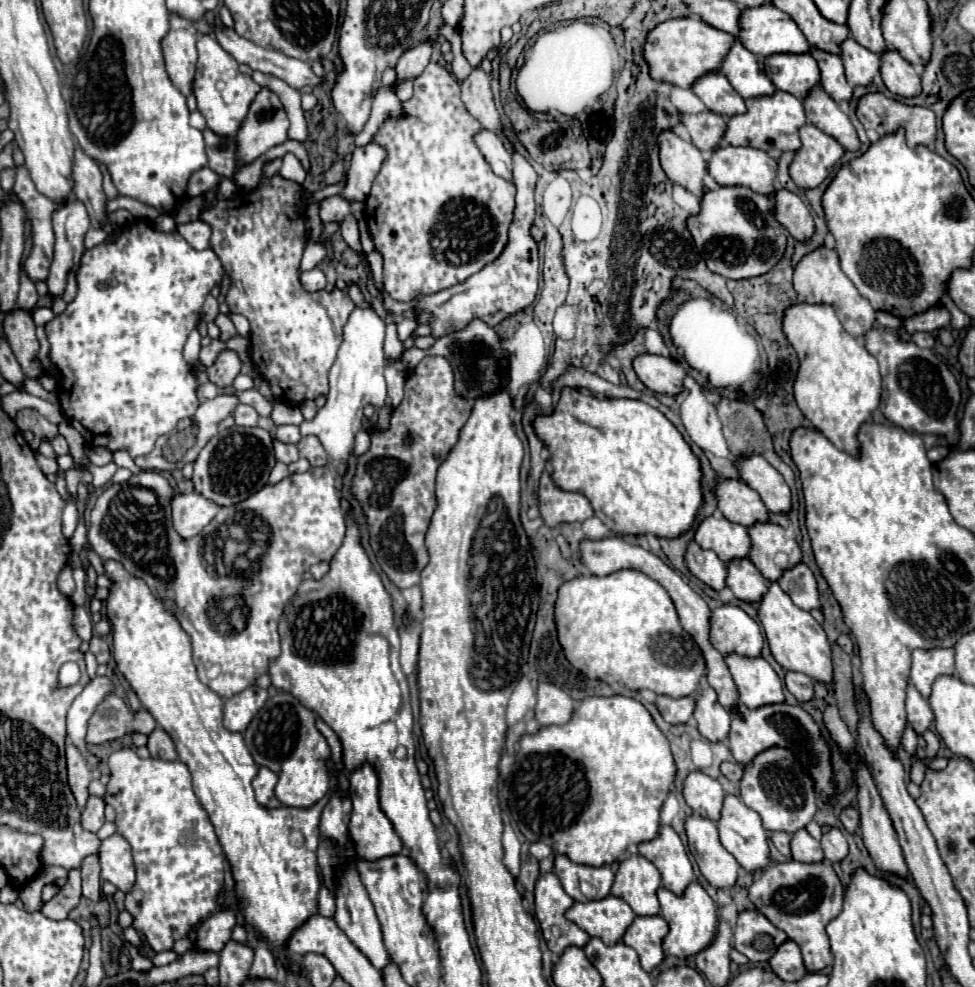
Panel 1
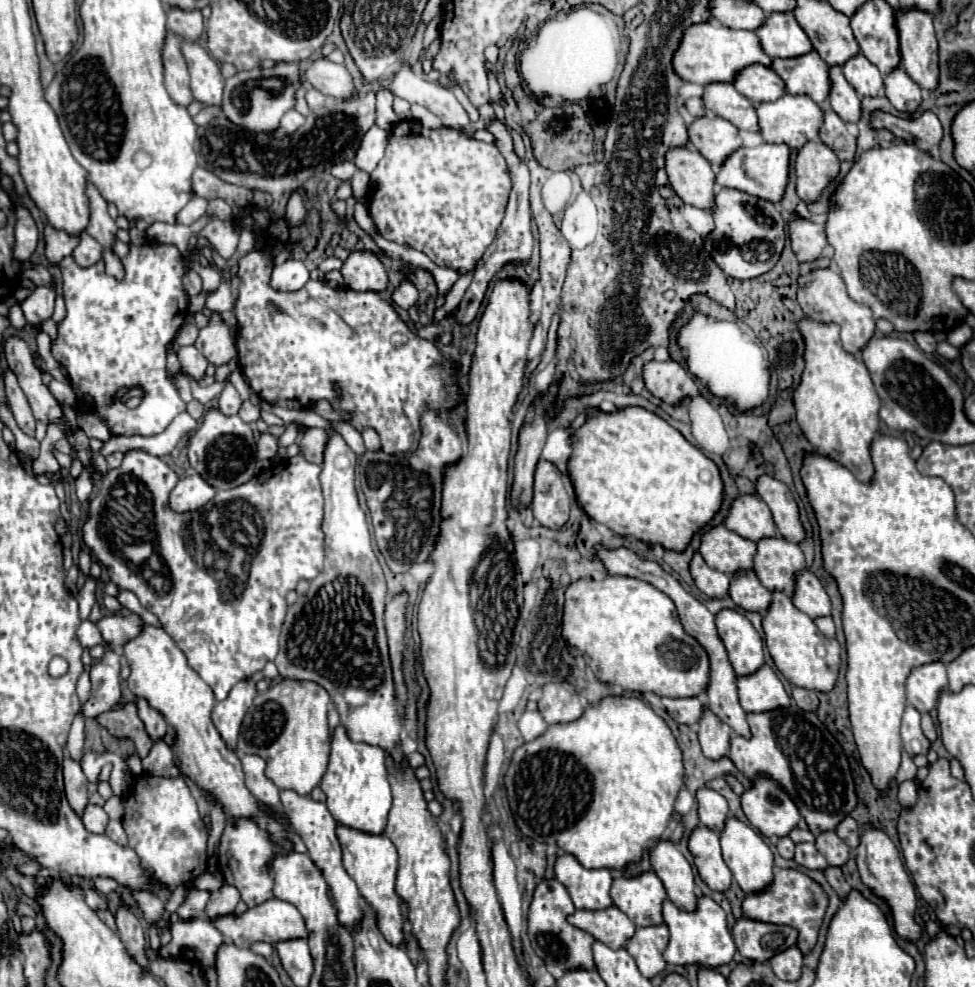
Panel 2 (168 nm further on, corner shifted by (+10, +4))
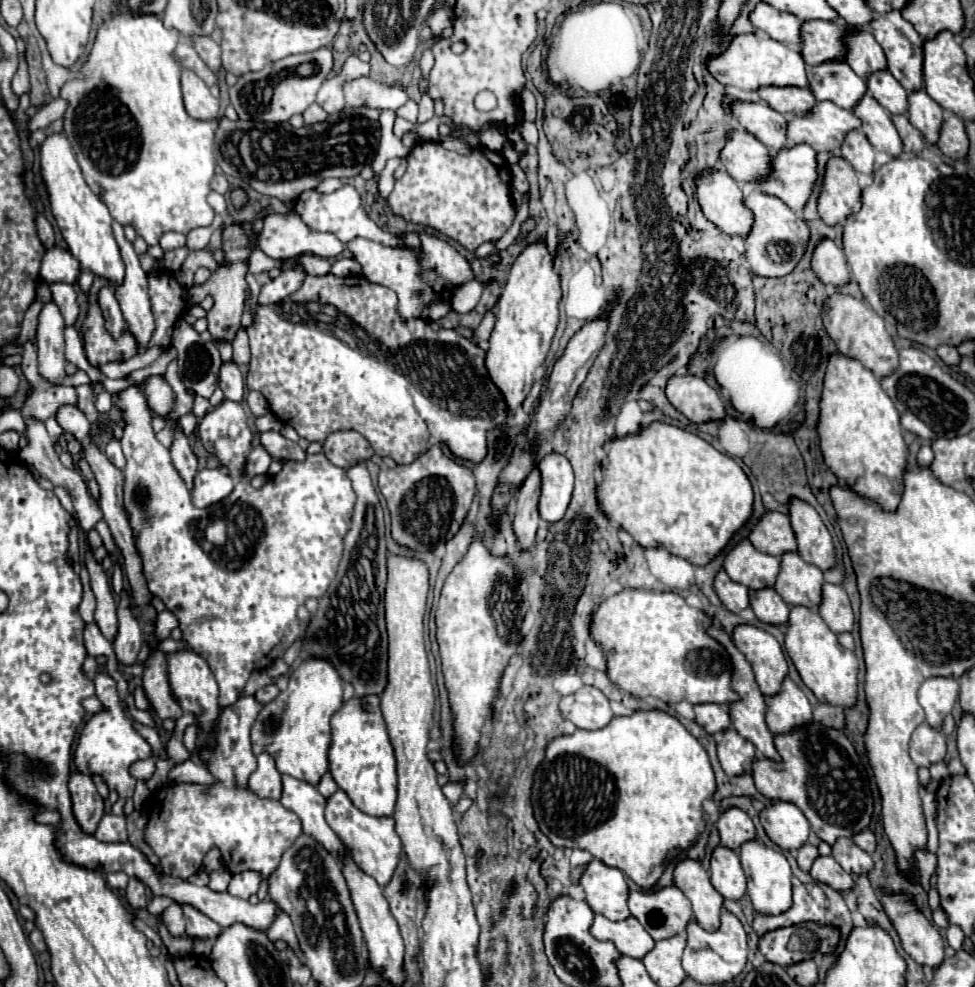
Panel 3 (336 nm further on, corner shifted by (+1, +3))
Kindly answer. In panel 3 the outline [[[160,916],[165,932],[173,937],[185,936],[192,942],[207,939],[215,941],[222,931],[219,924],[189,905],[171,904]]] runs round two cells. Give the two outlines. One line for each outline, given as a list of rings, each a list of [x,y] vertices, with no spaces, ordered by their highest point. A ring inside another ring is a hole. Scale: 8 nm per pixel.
[[[171,904],[161,913],[161,922],[165,932],[173,937],[186,937],[185,919],[183,908],[180,904]]]
[[[189,905],[182,906],[182,908],[187,939],[190,939],[192,942],[207,939],[215,941],[217,936],[221,934],[222,928],[211,918]]]

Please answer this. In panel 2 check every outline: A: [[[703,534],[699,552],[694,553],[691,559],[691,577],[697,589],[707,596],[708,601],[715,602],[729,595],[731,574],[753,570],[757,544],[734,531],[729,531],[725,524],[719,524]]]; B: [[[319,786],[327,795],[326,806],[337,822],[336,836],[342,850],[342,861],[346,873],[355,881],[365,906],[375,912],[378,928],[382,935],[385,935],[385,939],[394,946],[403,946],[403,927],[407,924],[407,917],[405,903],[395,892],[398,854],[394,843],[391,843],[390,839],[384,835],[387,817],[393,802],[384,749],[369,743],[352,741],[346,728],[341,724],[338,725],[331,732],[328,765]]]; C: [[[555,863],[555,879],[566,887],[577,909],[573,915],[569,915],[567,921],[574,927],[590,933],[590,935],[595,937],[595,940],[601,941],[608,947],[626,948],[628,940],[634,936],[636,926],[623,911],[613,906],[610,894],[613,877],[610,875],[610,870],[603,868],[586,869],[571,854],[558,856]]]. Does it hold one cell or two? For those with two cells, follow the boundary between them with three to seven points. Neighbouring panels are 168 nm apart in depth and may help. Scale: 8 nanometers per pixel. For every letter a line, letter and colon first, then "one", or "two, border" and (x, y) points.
A: two, border (699, 551), (699, 554), (709, 566), (725, 572), (729, 576)
B: two, border (337, 824), (345, 824), (375, 834), (383, 833)
C: two, border (612, 906), (597, 911), (577, 910)

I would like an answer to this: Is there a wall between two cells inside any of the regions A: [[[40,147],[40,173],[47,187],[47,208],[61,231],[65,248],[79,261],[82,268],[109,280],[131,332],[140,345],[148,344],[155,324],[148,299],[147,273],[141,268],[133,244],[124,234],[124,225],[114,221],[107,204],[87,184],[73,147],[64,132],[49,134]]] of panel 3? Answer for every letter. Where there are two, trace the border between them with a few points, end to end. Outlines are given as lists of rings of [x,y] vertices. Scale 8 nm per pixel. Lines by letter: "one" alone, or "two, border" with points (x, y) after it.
A: two, border (114, 221), (111, 224), (111, 230), (122, 260), (123, 275), (117, 282), (111, 284)

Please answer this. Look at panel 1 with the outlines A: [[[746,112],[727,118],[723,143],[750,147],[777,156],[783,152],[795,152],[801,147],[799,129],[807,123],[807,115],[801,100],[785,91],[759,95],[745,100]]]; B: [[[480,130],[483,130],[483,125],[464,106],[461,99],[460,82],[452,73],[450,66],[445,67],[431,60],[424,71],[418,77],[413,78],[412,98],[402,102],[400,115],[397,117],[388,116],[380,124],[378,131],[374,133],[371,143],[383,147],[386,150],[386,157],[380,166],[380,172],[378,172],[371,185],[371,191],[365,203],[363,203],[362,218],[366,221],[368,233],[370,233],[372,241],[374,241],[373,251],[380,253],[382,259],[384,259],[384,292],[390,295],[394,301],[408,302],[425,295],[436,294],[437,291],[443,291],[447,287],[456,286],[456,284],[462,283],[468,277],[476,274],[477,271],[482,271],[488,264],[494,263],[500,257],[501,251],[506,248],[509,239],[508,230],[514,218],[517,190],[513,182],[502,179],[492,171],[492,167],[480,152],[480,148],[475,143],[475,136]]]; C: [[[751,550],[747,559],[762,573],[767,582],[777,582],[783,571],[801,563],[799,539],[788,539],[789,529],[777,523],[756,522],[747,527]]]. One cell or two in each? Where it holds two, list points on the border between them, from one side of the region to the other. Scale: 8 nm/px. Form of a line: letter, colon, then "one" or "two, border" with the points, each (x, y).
A: one
B: one
C: one

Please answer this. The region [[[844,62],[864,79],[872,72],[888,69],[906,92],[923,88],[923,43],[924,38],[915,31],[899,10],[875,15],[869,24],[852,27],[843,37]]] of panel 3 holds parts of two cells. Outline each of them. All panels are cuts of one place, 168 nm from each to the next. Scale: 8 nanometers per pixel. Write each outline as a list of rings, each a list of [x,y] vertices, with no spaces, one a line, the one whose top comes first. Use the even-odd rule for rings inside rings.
[[[890,10],[886,14],[875,15],[867,25],[871,35],[881,46],[887,61],[887,69],[906,92],[923,88],[923,43],[924,38],[915,31],[910,22],[903,18],[899,10]]]
[[[855,26],[843,37],[844,62],[851,70],[864,79],[872,72],[887,69],[885,54],[871,35],[870,27]]]

